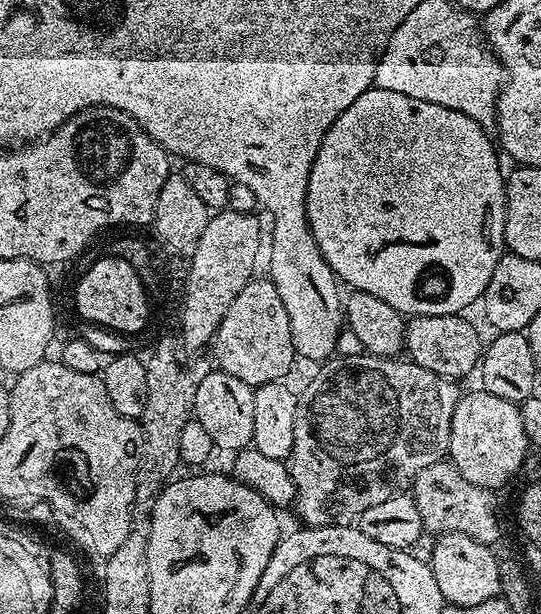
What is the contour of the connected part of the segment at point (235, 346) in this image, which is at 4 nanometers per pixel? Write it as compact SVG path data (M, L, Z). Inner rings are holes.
M255 277L236 293L236 301L228 305L228 313L224 313L224 321L220 321L213 337L213 351L218 358L217 366L232 373L232 377L240 377L249 387L287 378L296 360L292 325L288 321L288 309L284 309L284 301L280 301L280 293L269 277Z

